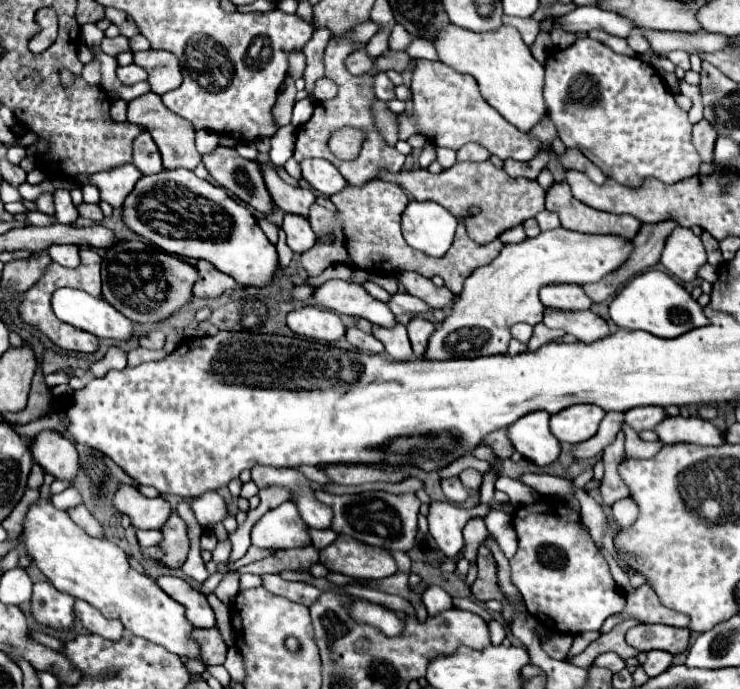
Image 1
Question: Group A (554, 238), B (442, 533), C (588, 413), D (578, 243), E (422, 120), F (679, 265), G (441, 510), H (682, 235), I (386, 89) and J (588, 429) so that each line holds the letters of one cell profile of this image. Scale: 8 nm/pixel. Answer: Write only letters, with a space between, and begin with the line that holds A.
A D
B G
C J
E
F H
I

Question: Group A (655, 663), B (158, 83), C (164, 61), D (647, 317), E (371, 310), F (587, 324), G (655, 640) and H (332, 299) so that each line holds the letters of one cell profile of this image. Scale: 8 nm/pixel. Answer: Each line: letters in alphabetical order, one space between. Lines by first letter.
A
B C
D
E H
F
G

